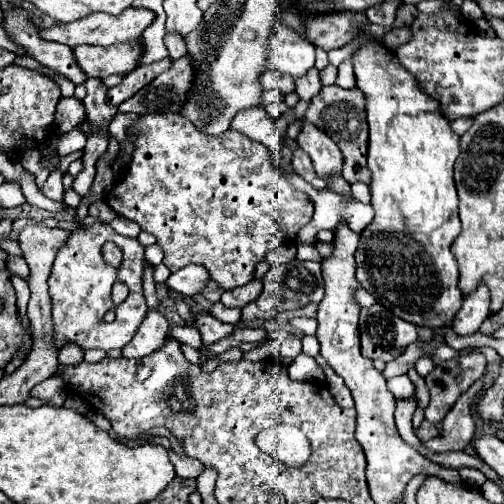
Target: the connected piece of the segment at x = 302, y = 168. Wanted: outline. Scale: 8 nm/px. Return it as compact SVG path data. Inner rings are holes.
M296 144L294 148L294 154L292 154L292 168L302 176L306 178L314 188L326 188L326 182L320 180L312 168L312 160L308 158L308 154Z

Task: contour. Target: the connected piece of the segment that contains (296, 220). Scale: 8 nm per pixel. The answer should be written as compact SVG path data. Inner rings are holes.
M146 114L142 116L134 126L132 130L138 132L138 140L136 140L136 150L132 154L132 162L128 166L128 172L124 176L124 180L118 180L114 184L114 188L108 192L106 196L106 204L120 216L136 222L144 232L156 236L156 244L164 250L164 264L168 266L170 272L176 272L188 264L198 264L198 266L204 266L210 274L210 278L220 284L220 288L224 290L232 290L232 288L238 288L238 286L244 286L248 284L250 280L254 280L254 268L258 262L262 262L266 258L268 252L272 252L274 248L278 248L280 244L290 244L294 242L298 230L302 226L306 226L314 214L314 206L310 202L310 198L298 190L294 190L288 180L282 176L280 168L276 166L276 162L272 160L270 152L266 146L258 144L258 142L252 142L250 138L246 138L244 134L236 132L236 130L228 130L220 136L208 136L206 132L200 132L190 120L186 120L184 116L180 114Z

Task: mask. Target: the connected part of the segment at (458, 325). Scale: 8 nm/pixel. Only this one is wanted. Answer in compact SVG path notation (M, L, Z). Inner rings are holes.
M480 284L474 292L464 296L464 304L458 310L452 330L456 334L474 334L478 332L480 324L490 316L490 296L488 296L488 286Z

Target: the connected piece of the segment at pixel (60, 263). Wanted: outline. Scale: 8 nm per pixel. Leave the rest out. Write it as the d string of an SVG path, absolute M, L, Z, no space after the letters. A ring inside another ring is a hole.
M94 224L90 228L82 226L80 230L72 232L68 242L56 254L56 260L48 278L56 348L60 349L66 342L76 342L84 350L86 348L112 350L112 348L122 348L124 344L128 344L148 310L144 294L142 294L142 268L144 268L144 248L138 244L136 238L120 236L108 224ZM104 242L114 242L122 250L124 258L118 270L110 268L102 260L100 248ZM114 280L122 280L130 288L128 298L118 306L114 306L112 302ZM108 310L116 312L116 320L110 324L102 320Z

